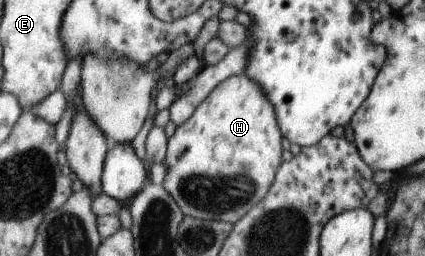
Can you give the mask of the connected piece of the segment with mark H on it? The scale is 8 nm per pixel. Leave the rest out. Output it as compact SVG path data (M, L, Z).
M243 74L229 77L225 79L220 85L217 85L211 94L195 109L195 112L183 126L177 126L175 134L168 140L168 154L164 160L167 165L167 175L165 175L164 183L165 190L173 197L177 206L181 209L184 216L188 216L199 220L212 220L235 224L240 222L249 211L265 198L269 187L273 184L276 177L277 169L283 162L282 157L282 134L278 127L276 114L274 113L272 104L264 97L264 93L257 86L257 83L251 82L247 76Z

